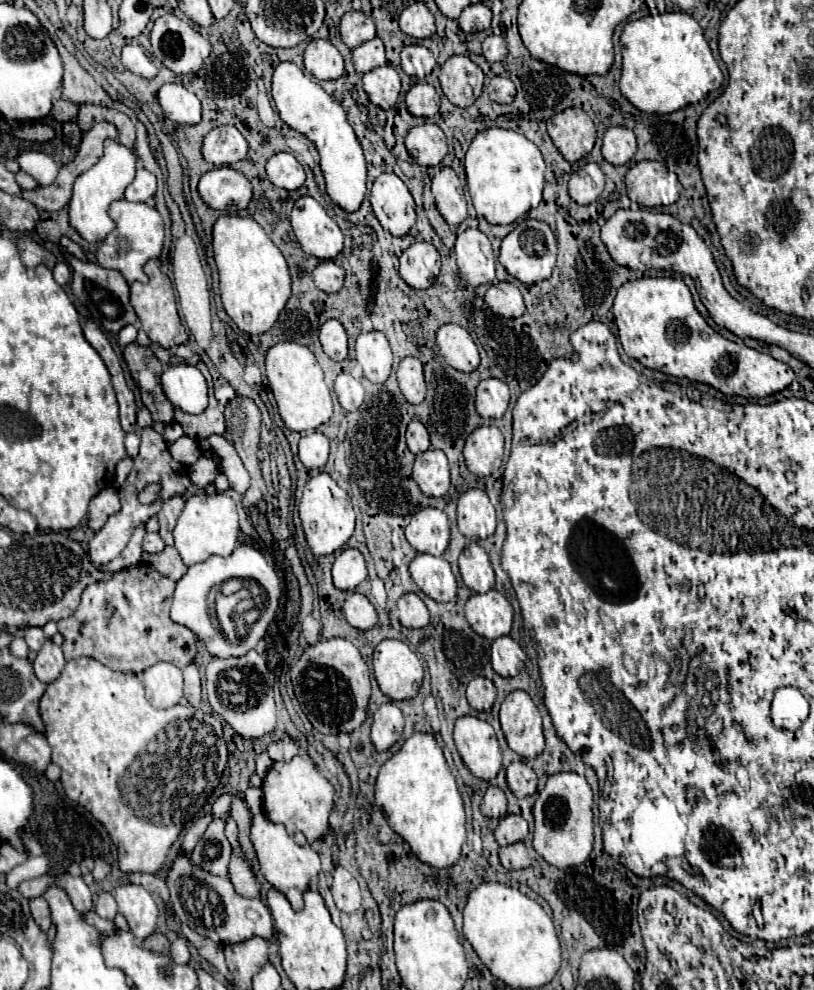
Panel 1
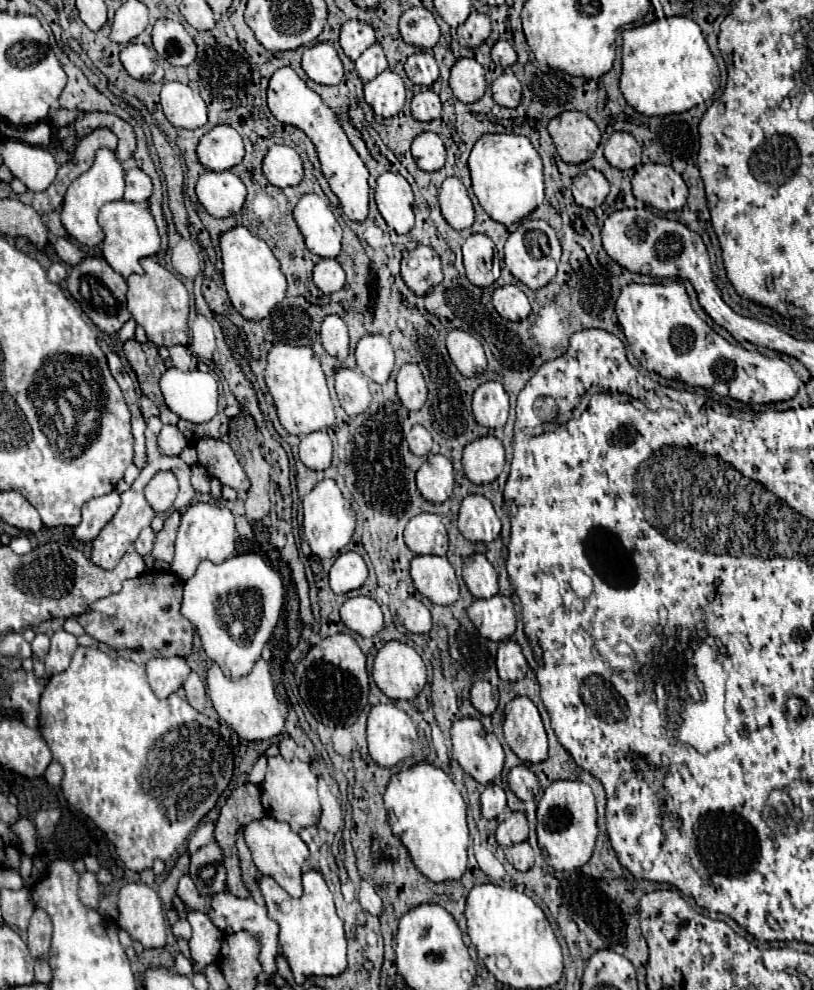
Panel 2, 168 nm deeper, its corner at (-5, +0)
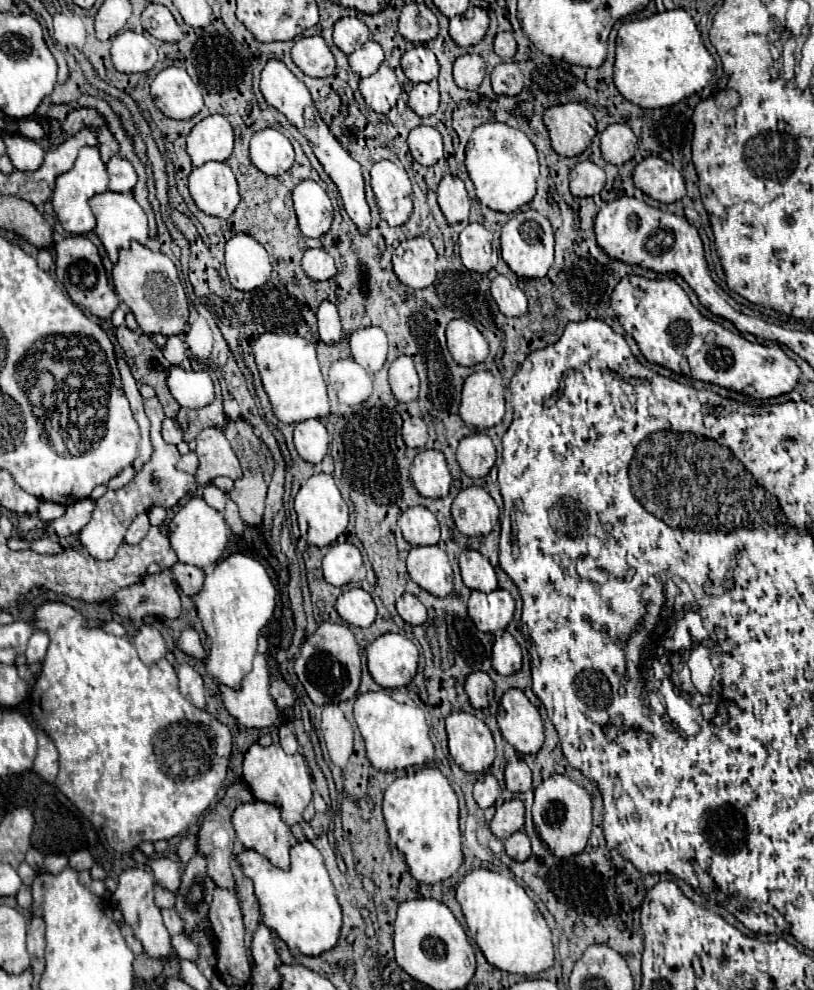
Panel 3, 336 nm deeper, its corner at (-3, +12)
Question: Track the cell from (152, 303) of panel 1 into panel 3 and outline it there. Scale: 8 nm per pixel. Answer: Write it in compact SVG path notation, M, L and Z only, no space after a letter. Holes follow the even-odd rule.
M131 242L127 250L119 250L119 262L113 266L113 288L131 308L139 328L145 334L181 334L189 318L189 304L179 282L179 272L171 258L161 252L151 252L139 242Z

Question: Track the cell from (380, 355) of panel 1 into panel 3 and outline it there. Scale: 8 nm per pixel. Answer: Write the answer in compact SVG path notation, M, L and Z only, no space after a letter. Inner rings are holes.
M359 328L351 334L349 344L353 360L367 372L377 372L383 368L387 358L387 336L381 328Z

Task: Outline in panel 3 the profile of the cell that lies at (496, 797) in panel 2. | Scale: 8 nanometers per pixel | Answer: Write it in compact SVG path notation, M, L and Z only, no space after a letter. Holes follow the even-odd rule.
M483 774L483 778L479 778L477 784L475 784L473 796L475 796L475 802L477 802L481 808L493 806L493 804L497 802L497 798L501 796L501 788L499 788L497 778L491 776L491 774Z

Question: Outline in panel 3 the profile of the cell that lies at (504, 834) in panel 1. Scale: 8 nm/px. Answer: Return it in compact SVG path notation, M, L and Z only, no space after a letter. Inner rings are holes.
M513 798L513 800L509 800L509 802L505 802L503 806L497 808L489 828L497 838L505 840L505 838L509 838L511 834L515 834L523 828L523 822L525 822L523 814L525 814L523 802Z

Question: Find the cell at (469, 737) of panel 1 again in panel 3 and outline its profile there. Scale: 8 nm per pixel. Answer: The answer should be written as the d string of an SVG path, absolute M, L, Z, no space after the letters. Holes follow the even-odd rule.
M453 712L445 722L455 764L465 772L485 772L495 760L495 742L485 722L467 712Z

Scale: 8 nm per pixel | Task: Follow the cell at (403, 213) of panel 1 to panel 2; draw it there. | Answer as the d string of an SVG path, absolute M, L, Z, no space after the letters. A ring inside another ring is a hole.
M385 172L377 178L375 202L387 226L397 234L407 234L413 228L413 190L401 174Z

